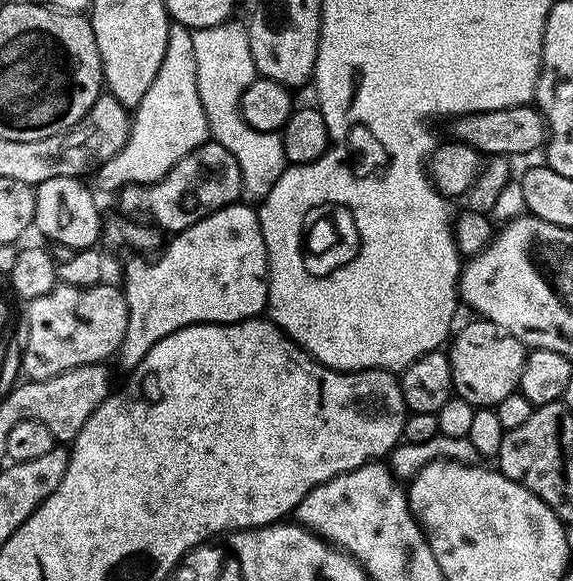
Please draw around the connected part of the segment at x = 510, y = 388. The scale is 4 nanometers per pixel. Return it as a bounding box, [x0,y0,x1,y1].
[449,319,525,407]

